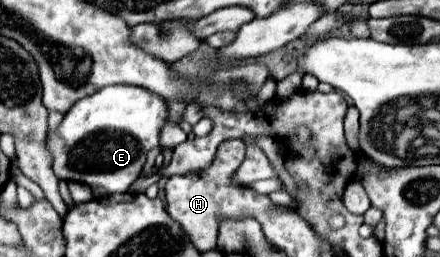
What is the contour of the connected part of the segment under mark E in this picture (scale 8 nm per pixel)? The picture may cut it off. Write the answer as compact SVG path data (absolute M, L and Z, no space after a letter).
M110 85L80 99L60 127L48 135L48 149L54 157L54 173L62 181L76 181L90 187L104 187L112 193L126 193L138 179L146 153L160 147L160 131L168 121L166 101L142 87Z

